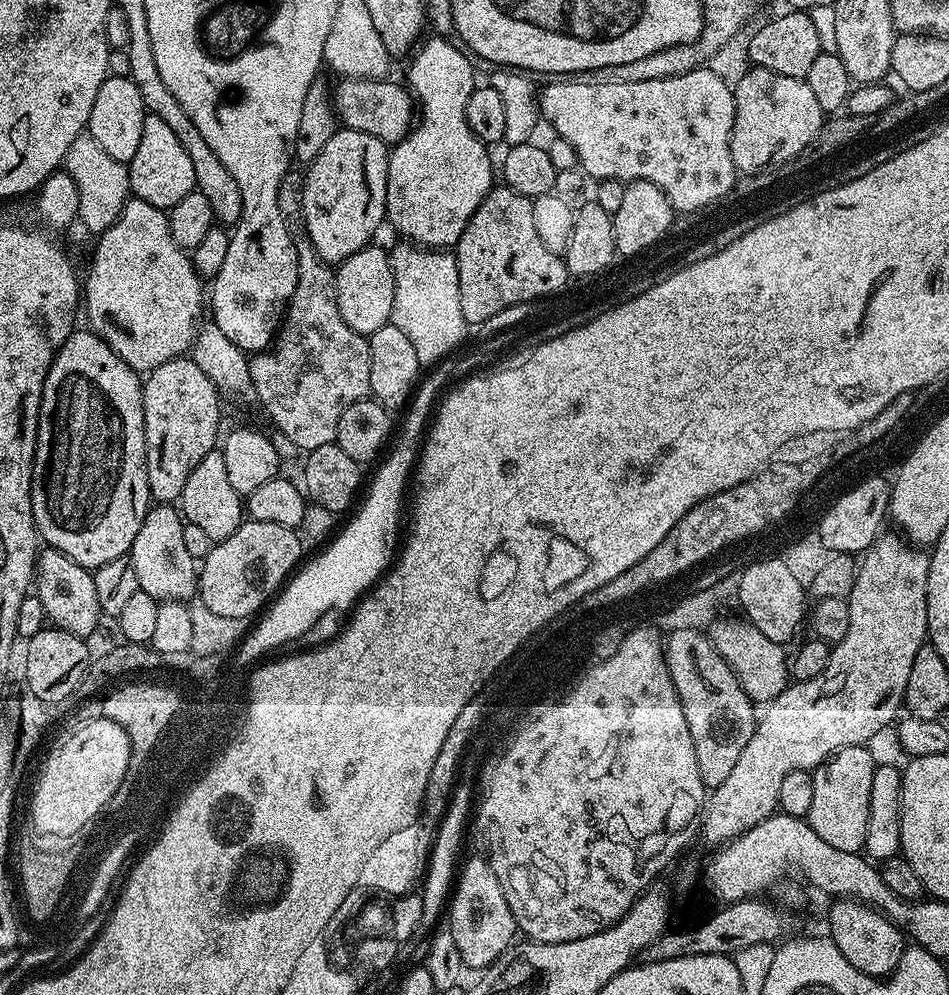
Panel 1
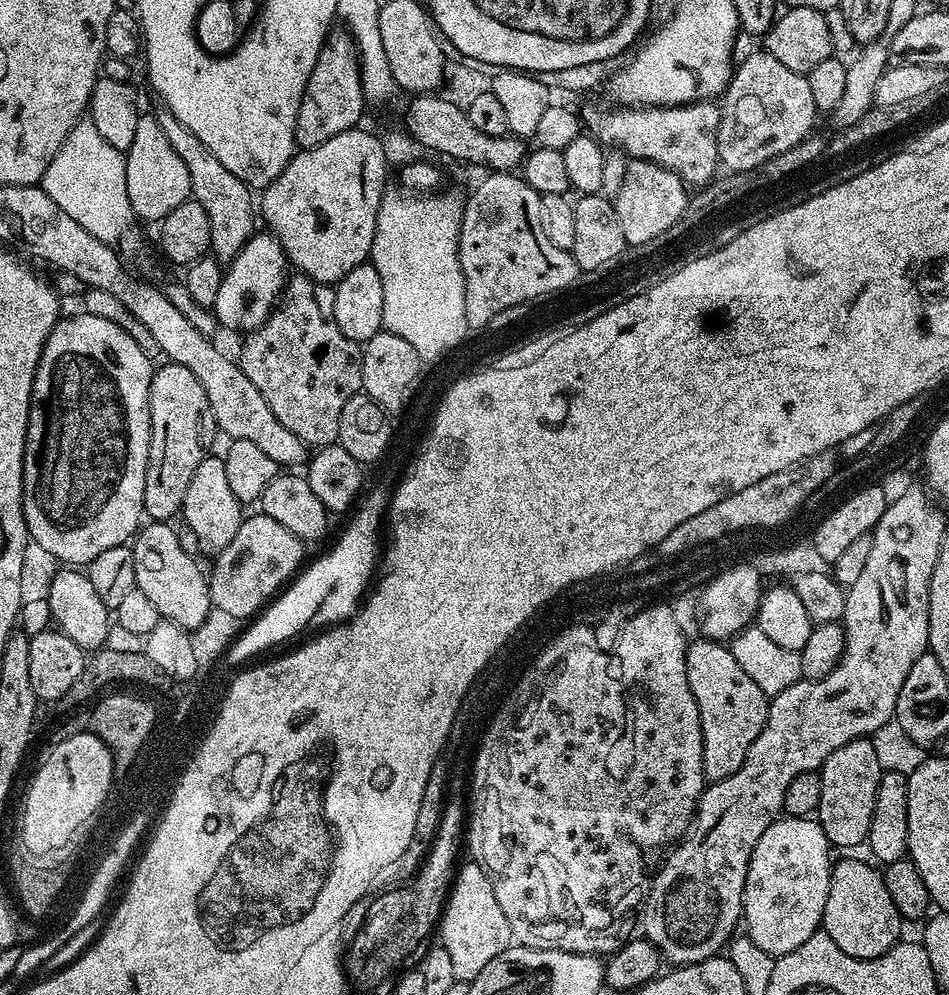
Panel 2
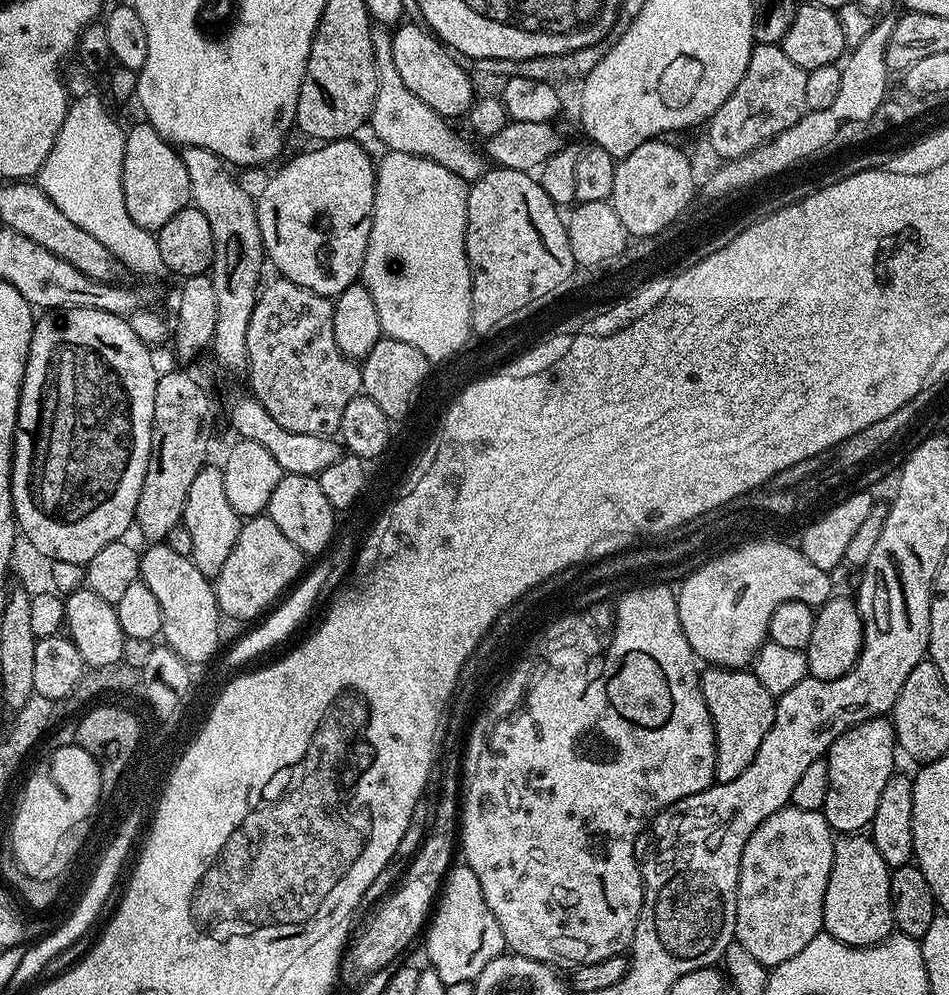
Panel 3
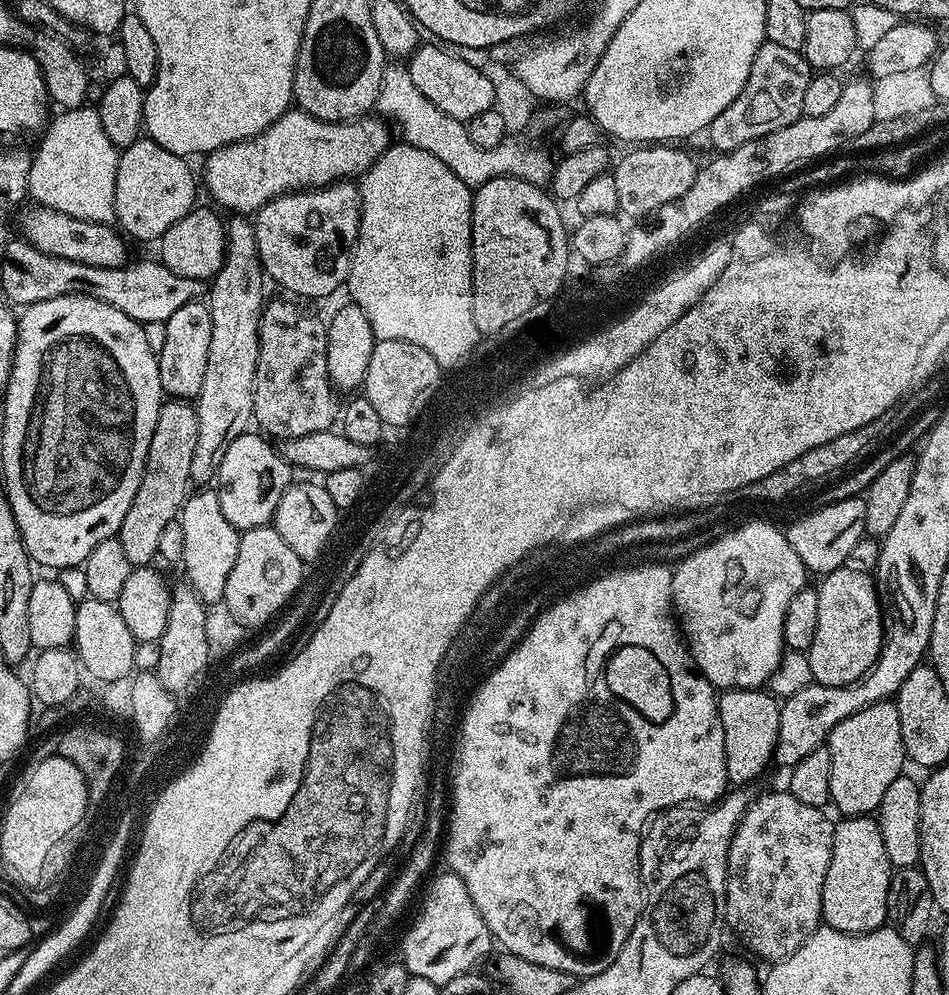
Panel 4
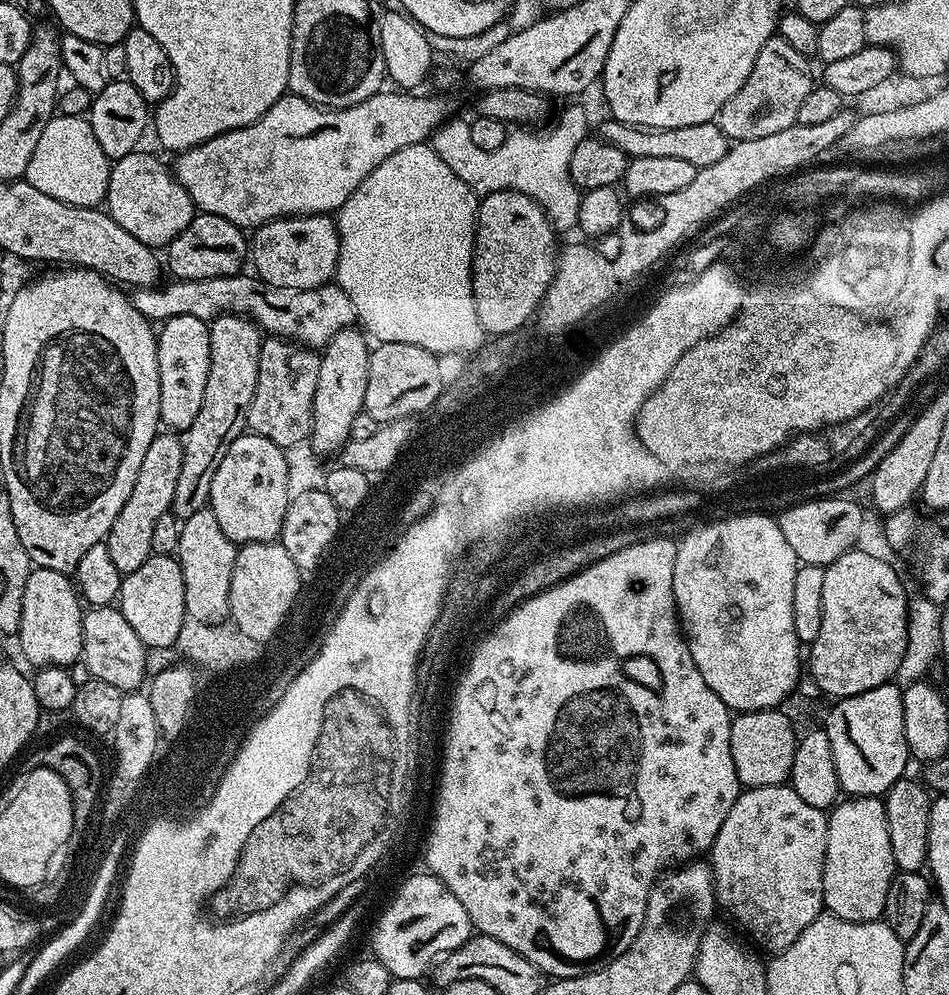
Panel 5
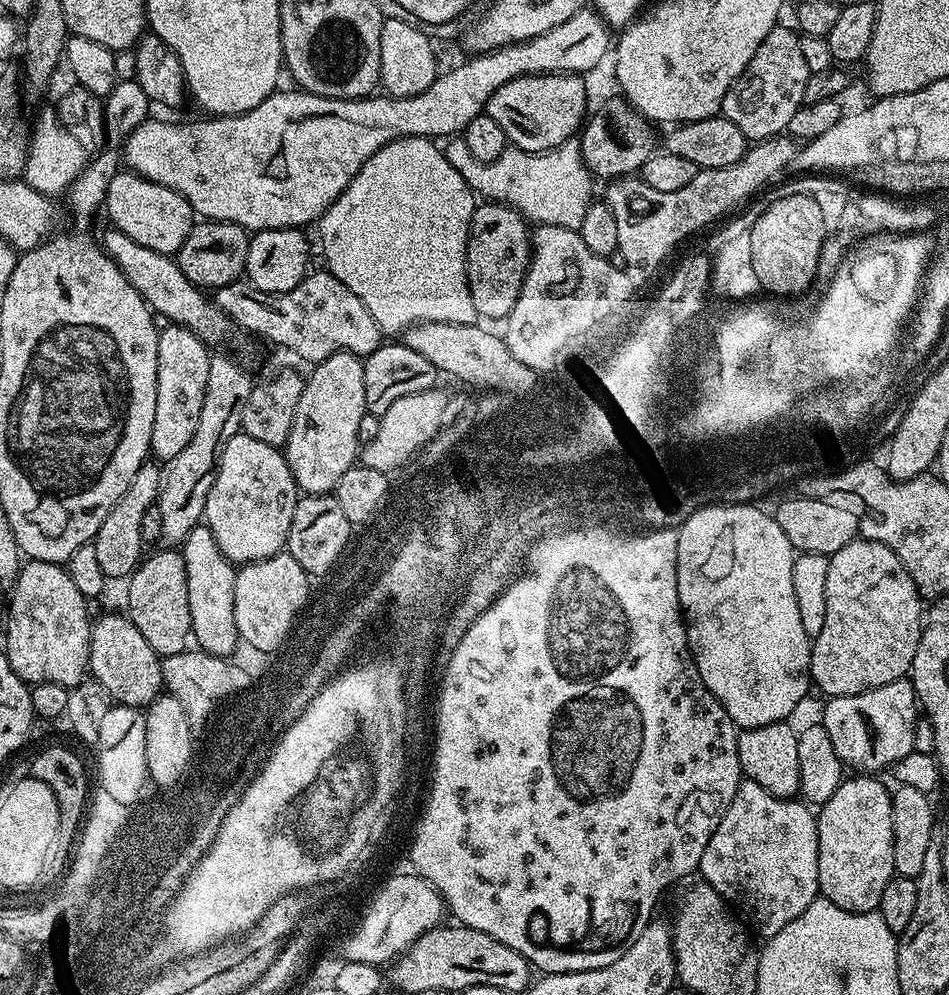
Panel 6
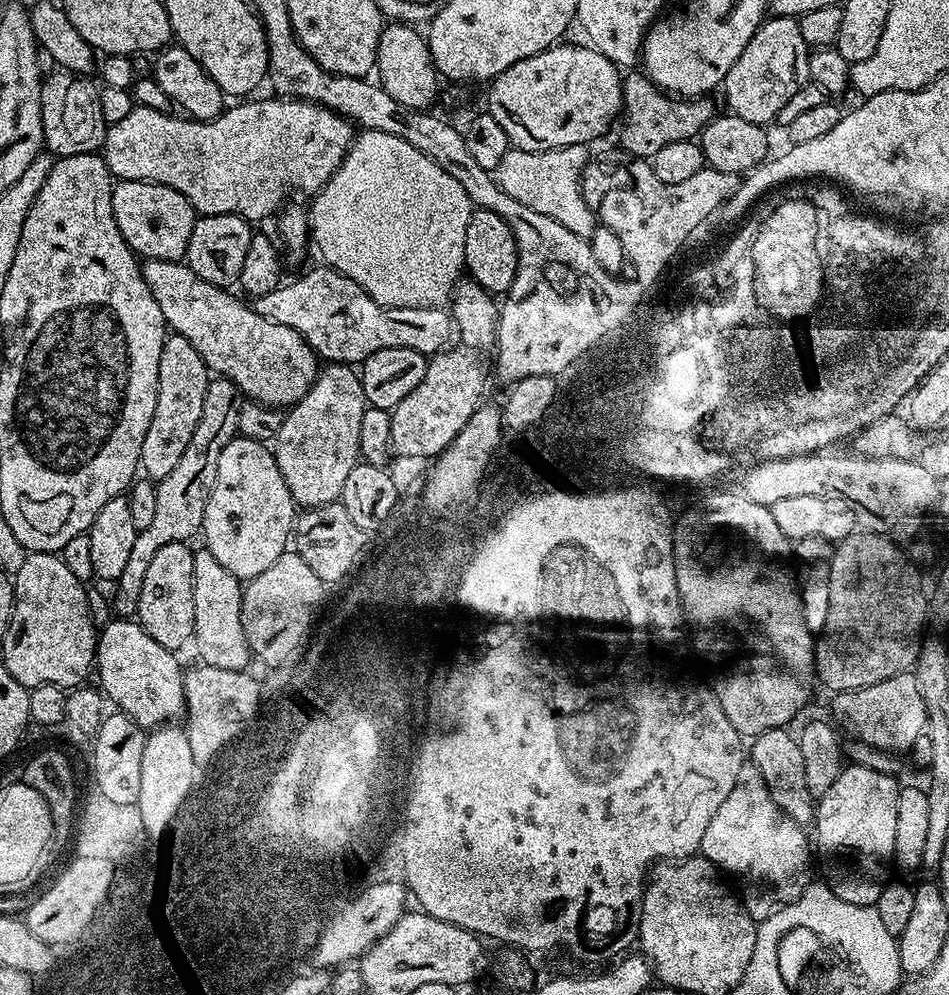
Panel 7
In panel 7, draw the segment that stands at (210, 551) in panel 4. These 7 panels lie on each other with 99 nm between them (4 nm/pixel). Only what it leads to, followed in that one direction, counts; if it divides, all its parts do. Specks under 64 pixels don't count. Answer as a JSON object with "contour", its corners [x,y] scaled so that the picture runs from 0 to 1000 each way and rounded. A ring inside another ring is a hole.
{"contour":[[[217,553],[207,555],[204,561],[204,648],[207,647],[208,653],[211,654],[210,662],[214,666],[231,672],[258,674],[268,662],[266,650],[261,648],[259,641],[259,633],[255,633],[256,596],[255,584],[247,577],[242,577],[242,573],[238,573],[238,569],[234,569],[234,565],[226,561],[226,557]]]}

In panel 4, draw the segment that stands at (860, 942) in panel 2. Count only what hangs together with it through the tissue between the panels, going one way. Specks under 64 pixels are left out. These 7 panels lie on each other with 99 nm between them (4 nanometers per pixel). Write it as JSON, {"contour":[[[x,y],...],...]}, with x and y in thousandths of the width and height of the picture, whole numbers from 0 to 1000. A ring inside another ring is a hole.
{"contour":[[[918,819],[890,820],[877,833],[877,857],[870,874],[870,886],[866,886],[867,928],[888,937],[919,937],[933,932],[936,923],[936,895],[940,885],[941,871],[934,862],[934,850],[929,850],[929,834]]]}

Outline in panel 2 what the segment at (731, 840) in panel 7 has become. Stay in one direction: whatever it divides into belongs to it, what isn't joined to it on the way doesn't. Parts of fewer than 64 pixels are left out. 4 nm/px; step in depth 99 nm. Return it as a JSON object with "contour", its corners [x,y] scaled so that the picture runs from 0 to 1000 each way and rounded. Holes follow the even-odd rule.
{"contour":[[[826,820],[807,830],[803,842],[799,842],[799,850],[790,858],[784,887],[782,933],[790,947],[821,963],[841,955],[849,943],[865,936],[870,898],[875,898],[879,867],[876,858],[863,823]]]}

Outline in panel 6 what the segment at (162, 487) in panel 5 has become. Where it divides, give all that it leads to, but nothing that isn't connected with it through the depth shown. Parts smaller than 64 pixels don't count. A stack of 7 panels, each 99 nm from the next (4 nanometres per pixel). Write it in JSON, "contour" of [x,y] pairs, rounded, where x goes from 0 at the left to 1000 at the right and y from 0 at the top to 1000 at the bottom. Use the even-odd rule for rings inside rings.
{"contour":[[[153,464],[141,476],[137,488],[133,488],[133,496],[120,505],[116,517],[112,517],[112,525],[103,529],[103,537],[97,544],[99,554],[103,556],[103,565],[107,568],[107,575],[115,583],[130,584],[143,574],[154,555],[154,548],[150,541],[150,520],[154,513],[158,513],[168,504],[171,485],[171,470],[168,465]]]}

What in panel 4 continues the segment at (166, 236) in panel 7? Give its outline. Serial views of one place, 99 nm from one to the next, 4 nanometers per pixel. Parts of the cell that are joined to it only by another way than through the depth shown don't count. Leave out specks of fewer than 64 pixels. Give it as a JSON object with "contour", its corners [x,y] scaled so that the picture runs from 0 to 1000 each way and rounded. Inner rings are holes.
{"contour":[[[146,139],[142,143],[130,150],[125,154],[126,162],[124,163],[124,171],[122,172],[122,182],[120,183],[120,207],[122,208],[122,220],[121,224],[124,226],[128,234],[140,237],[143,241],[160,241],[160,243],[168,242],[171,235],[175,235],[175,231],[179,231],[179,227],[183,227],[183,223],[188,223],[194,218],[197,213],[202,212],[203,209],[208,208],[209,201],[207,201],[207,181],[202,178],[202,169],[195,158],[189,157],[188,155],[179,155],[179,151],[175,151],[171,147],[166,147],[166,143],[162,143],[158,139]]]}

